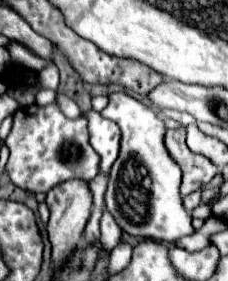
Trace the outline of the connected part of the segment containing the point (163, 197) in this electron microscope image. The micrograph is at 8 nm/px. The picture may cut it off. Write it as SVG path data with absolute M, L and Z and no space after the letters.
M124 92L110 94L110 102L102 110L102 116L116 122L122 130L120 154L112 164L108 190L104 194L106 212L114 216L122 232L136 238L174 244L178 238L192 234L194 228L190 224L190 214L184 210L180 198L182 172L164 146L164 120L158 118L152 108Z

